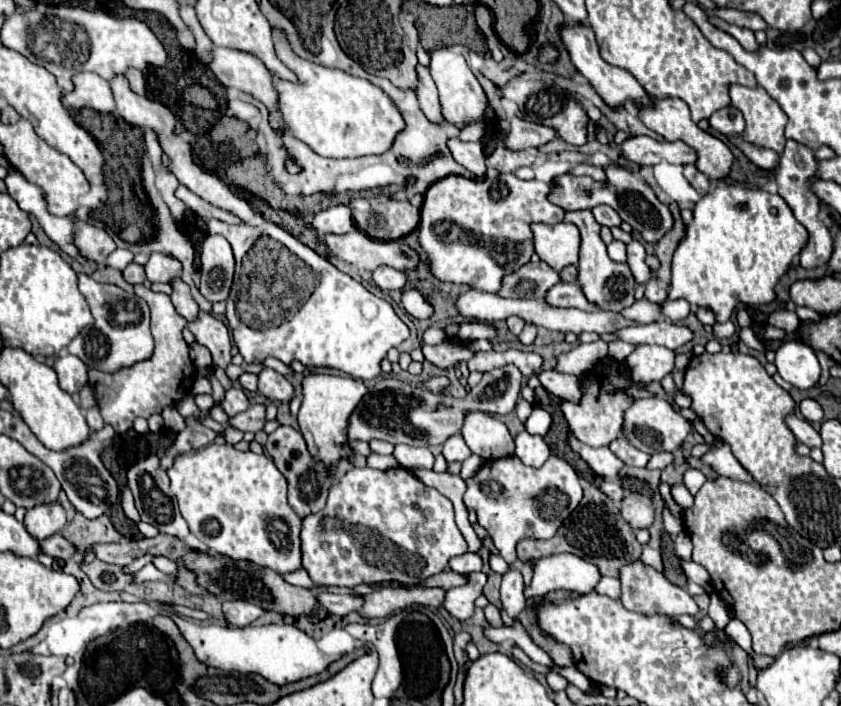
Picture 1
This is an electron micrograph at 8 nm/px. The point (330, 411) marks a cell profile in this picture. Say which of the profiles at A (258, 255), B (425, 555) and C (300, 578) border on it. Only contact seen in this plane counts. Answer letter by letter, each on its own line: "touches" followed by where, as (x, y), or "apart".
A: touches (354, 377)
B: touches (339, 465)
C: apart

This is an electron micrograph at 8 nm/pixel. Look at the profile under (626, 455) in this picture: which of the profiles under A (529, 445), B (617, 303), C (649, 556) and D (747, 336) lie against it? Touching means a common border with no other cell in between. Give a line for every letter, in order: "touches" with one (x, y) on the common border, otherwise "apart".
A: apart
B: apart
C: apart
D: apart

